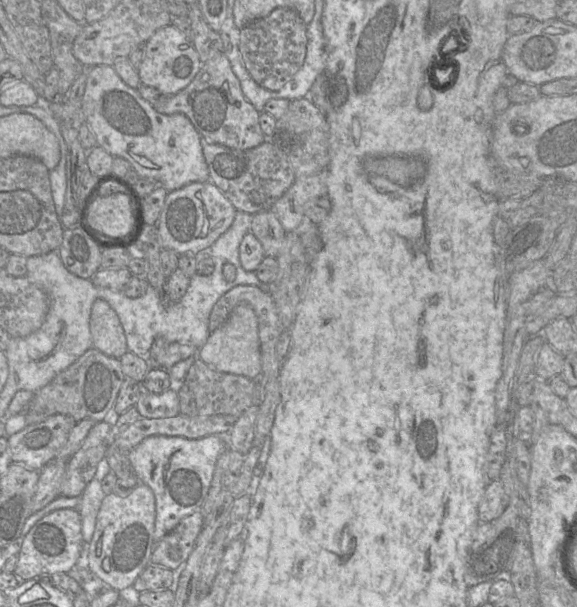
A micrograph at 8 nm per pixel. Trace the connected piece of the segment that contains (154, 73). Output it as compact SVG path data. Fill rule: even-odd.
M172 24L158 29L146 42L138 74L142 85L162 93L174 95L185 89L201 68L201 61L193 43Z

